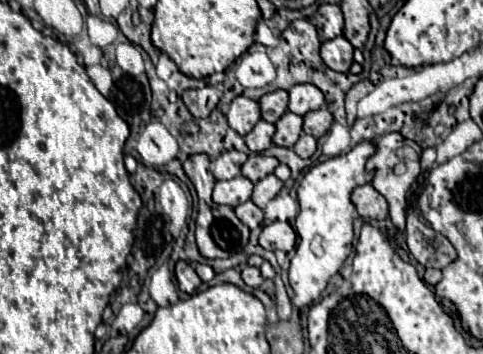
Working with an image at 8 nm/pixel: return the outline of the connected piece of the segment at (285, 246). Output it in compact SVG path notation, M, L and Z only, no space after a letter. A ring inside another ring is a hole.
M273 221L271 225L263 227L263 231L259 235L259 245L263 249L271 249L271 251L277 251L277 249L291 251L295 247L295 239L297 239L297 235L289 223Z

